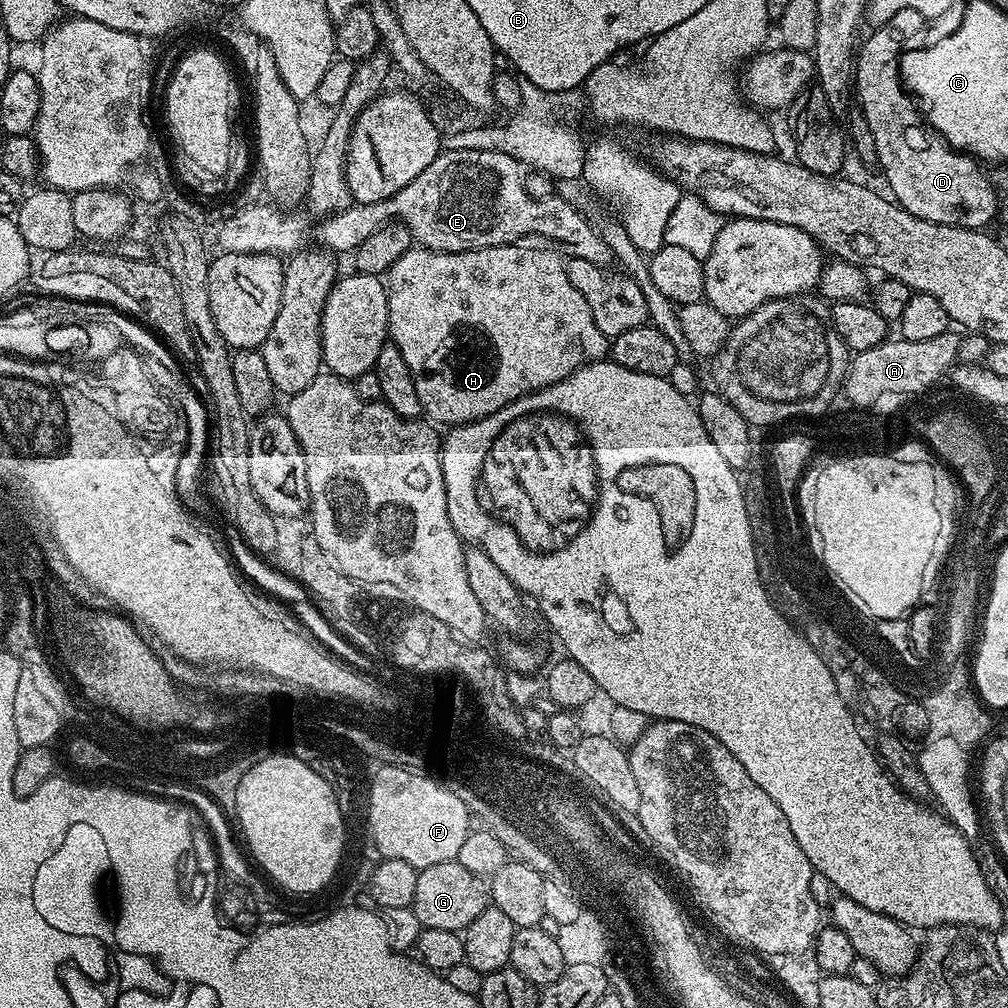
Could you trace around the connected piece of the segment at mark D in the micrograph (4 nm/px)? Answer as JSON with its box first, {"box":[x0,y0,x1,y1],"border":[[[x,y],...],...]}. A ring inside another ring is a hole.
{"box":[854,10,997,230],"border":[[[902,10],[872,30],[876,32],[869,34],[864,45],[859,45],[855,57],[854,96],[857,101],[860,99],[860,108],[864,111],[861,112],[862,118],[870,126],[870,134],[874,134],[878,168],[884,171],[884,176],[888,179],[887,191],[891,199],[914,214],[914,218],[955,228],[984,230],[996,216],[997,189],[993,188],[991,179],[985,173],[984,176],[980,173],[981,165],[973,157],[953,148],[935,128],[922,122],[921,109],[914,103],[900,78],[900,58],[906,48],[904,36],[914,35],[920,24],[922,20],[918,10]]]}

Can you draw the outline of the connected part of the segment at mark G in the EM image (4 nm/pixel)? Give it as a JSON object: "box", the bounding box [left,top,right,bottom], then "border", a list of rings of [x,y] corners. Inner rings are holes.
{"box":[412,860,490,932],"border":[[[457,860],[435,863],[417,873],[412,905],[421,927],[462,932],[489,904],[490,888],[487,881],[471,874]]]}

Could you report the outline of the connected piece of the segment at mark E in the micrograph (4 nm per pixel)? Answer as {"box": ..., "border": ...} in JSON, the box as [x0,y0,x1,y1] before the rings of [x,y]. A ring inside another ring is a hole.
{"box":[316,150,612,266],"border":[[[444,150],[434,158],[434,162],[430,162],[430,166],[426,166],[426,170],[422,170],[422,174],[418,174],[418,178],[414,178],[414,182],[402,186],[402,190],[398,190],[390,198],[377,204],[353,203],[348,209],[323,217],[317,223],[320,225],[316,228],[316,244],[332,254],[352,254],[381,224],[395,222],[406,225],[413,241],[431,252],[473,252],[494,246],[518,244],[527,241],[527,236],[541,236],[544,239],[541,241],[551,242],[553,245],[568,244],[569,257],[586,258],[586,262],[601,266],[611,265],[612,252],[608,249],[607,242],[592,229],[591,222],[559,194],[543,197],[541,200],[531,197],[526,192],[524,177],[520,161],[513,156],[490,150]]]}

